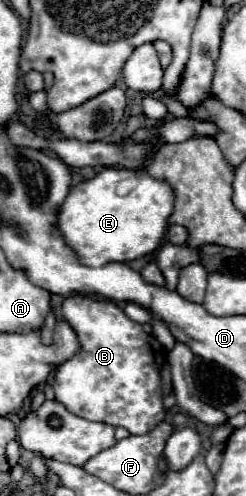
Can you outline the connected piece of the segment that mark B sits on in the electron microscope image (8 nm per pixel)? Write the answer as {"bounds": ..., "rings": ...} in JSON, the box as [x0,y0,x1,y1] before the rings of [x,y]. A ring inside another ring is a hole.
{"bounds":[56,294,166,434],"rings":[[[72,294],[62,304],[62,318],[76,330],[82,348],[74,358],[56,368],[56,402],[64,404],[64,408],[68,408],[74,416],[110,426],[122,426],[130,434],[146,434],[158,426],[166,416],[160,390],[160,368],[166,362],[166,348],[152,334],[146,334],[138,322],[128,320],[124,310],[110,300],[94,300],[84,294]]]}

